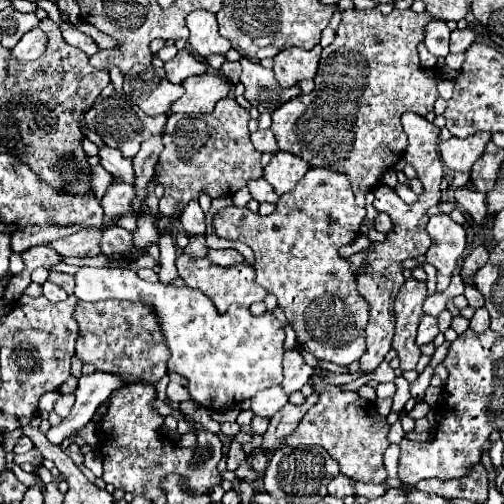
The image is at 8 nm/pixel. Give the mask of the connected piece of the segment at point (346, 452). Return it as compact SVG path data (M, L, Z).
M322 375L314 377L312 387L320 399L304 415L298 429L286 437L286 445L320 445L332 455L332 459L338 461L340 473L344 477L360 483L384 483L386 469L382 457L390 445L390 423L386 421L386 417L378 415L374 403L362 399L356 391L344 391L338 385L330 385L322 379Z

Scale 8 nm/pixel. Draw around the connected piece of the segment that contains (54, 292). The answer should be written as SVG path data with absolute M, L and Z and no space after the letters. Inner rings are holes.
M44 283L42 285L44 287L44 297L48 299L48 301L52 301L52 303L58 303L58 301L66 301L66 291L62 289L62 287L58 287L58 285L54 285L54 283Z

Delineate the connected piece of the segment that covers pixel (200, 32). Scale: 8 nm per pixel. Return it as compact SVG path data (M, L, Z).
M192 11L186 17L186 27L190 29L188 43L192 45L194 53L202 59L206 59L212 53L226 55L230 49L230 43L218 33L216 15L210 11Z

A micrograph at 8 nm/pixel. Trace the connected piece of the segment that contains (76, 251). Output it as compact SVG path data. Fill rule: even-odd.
M84 229L64 239L52 241L50 247L64 257L96 257L100 255L100 229Z

